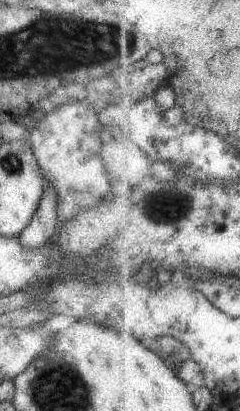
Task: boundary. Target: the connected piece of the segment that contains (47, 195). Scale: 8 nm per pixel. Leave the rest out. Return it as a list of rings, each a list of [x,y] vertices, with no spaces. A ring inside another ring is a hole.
[[[44,186],[32,219],[16,236],[22,247],[32,249],[52,241],[56,230],[55,200],[54,194]]]

